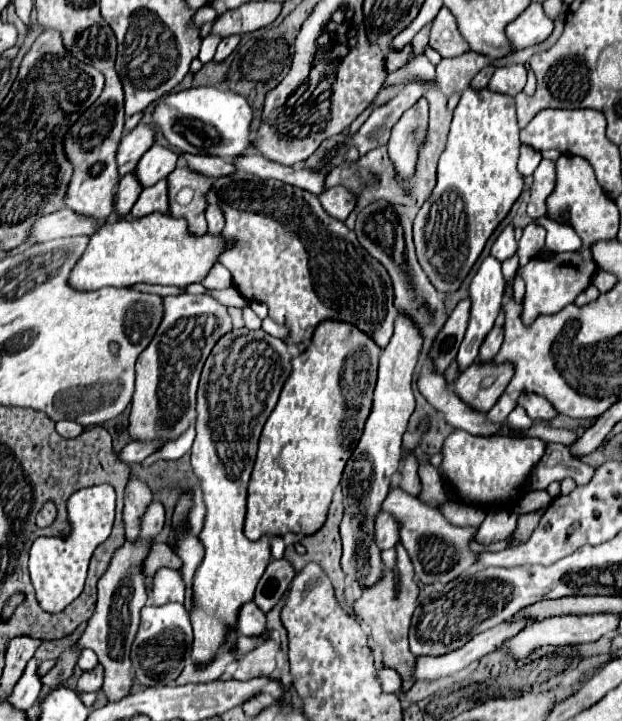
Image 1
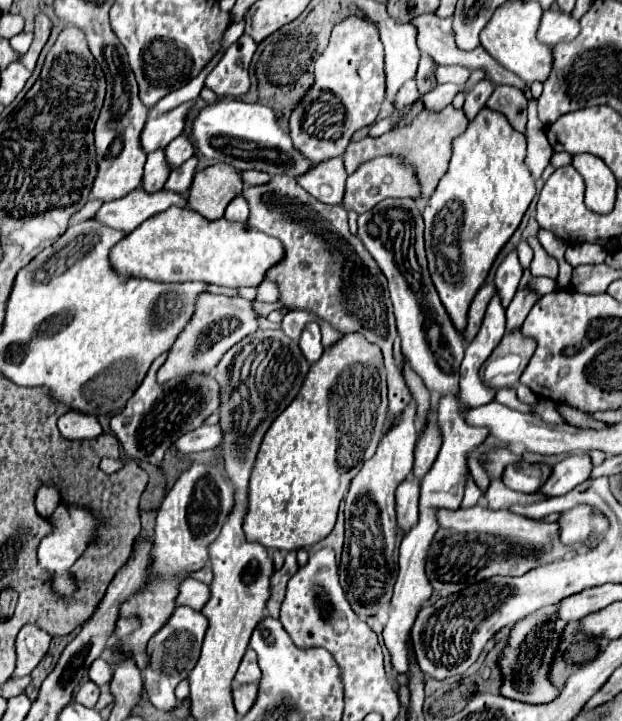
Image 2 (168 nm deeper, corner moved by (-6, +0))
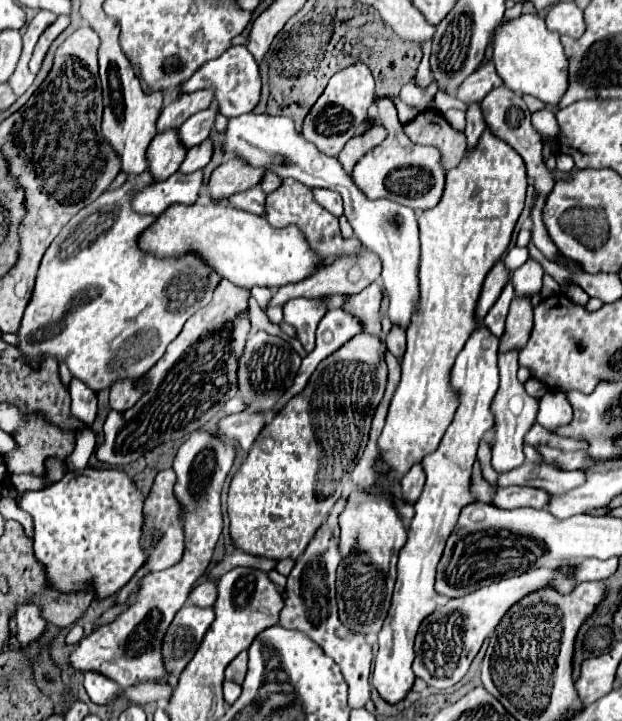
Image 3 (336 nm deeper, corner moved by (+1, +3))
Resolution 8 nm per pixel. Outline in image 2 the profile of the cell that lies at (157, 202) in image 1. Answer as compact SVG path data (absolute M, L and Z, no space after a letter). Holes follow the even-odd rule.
M192 157L192 159L188 159L188 163L180 165L176 171L172 171L164 189L184 195L190 189L190 183L192 183L192 177L194 177L194 171L196 171L196 163L198 163L198 159Z

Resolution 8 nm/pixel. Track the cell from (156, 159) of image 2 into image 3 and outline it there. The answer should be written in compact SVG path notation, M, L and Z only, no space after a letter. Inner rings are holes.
M169 128L157 134L149 146L147 160L151 174L161 182L179 170L181 160L185 158L187 148L181 148L181 140L177 140L177 130Z

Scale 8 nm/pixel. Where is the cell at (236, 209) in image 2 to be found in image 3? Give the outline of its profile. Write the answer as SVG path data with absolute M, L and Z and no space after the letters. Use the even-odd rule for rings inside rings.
M249 188L245 192L239 192L239 194L233 194L229 198L229 202L239 208L239 210L247 210L247 212L253 212L253 214L259 214L259 216L265 216L265 192L261 188Z

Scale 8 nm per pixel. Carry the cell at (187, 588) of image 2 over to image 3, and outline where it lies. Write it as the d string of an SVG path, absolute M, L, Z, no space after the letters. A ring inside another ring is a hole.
M211 580L197 584L189 594L189 604L195 606L213 606L215 600L217 600L217 586Z

